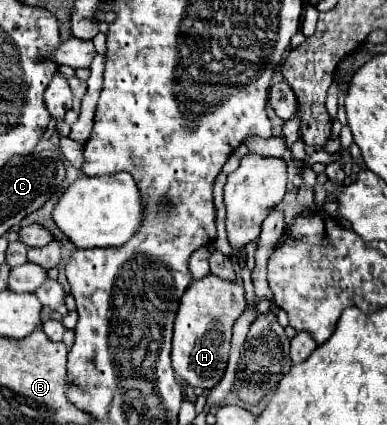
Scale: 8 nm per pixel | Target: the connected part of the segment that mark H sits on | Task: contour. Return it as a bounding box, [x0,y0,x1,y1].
[171,274,245,390]

